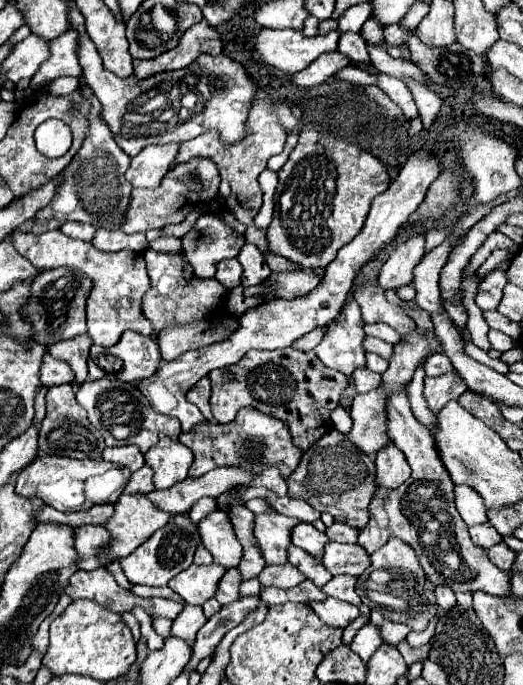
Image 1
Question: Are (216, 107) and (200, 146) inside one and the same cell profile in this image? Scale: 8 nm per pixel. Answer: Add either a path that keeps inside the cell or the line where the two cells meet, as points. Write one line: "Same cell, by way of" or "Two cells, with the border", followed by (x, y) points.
Two cells, with the border (181, 144), (182, 142), (191, 141), (195, 137), (200, 137), (203, 133), (212, 131), (219, 132), (221, 139), (226, 144), (231, 144)

